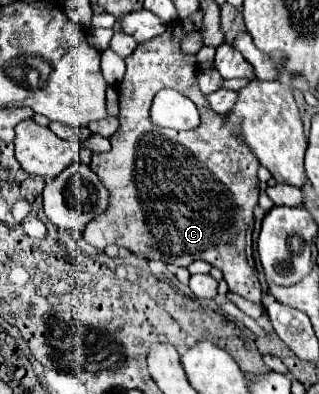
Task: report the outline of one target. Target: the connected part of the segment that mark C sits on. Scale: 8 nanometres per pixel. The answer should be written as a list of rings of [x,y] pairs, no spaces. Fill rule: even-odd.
[[[168,23],[166,25],[166,31],[164,35],[158,35],[156,39],[150,39],[148,43],[142,43],[134,49],[132,55],[126,57],[126,75],[122,79],[122,83],[118,85],[118,97],[120,97],[120,115],[118,115],[118,121],[120,121],[120,127],[116,129],[116,133],[110,137],[110,143],[112,143],[112,149],[108,153],[96,153],[92,155],[92,163],[90,163],[90,169],[100,177],[102,185],[108,189],[108,195],[110,195],[110,201],[108,201],[108,207],[104,213],[100,213],[98,217],[94,217],[86,229],[84,229],[84,239],[96,247],[96,249],[104,249],[106,245],[114,243],[118,247],[126,247],[130,249],[132,253],[140,253],[144,259],[158,259],[158,261],[164,261],[164,263],[170,263],[170,265],[176,265],[176,267],[188,267],[192,261],[196,259],[202,259],[202,261],[208,261],[212,267],[220,269],[224,273],[224,281],[228,283],[228,289],[256,305],[262,305],[260,297],[262,297],[262,291],[260,291],[260,283],[258,283],[258,273],[256,273],[256,267],[254,267],[254,261],[252,261],[252,231],[254,231],[254,207],[258,203],[258,177],[256,177],[256,171],[260,167],[260,163],[254,159],[254,155],[248,151],[248,147],[244,147],[244,143],[240,143],[240,139],[236,139],[236,135],[228,135],[228,131],[220,131],[220,123],[224,123],[224,117],[214,113],[204,95],[200,93],[198,89],[198,83],[196,83],[196,57],[194,55],[182,55],[180,53],[180,41],[182,37],[186,35],[186,31],[182,29],[182,23]],[[160,89],[174,89],[186,97],[190,97],[196,107],[198,107],[198,113],[202,117],[202,123],[198,129],[194,131],[168,131],[168,129],[158,129],[150,123],[150,105],[152,105],[152,99],[154,95],[160,91]]]

